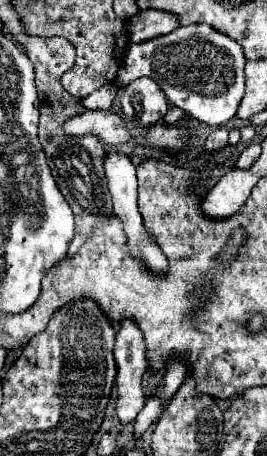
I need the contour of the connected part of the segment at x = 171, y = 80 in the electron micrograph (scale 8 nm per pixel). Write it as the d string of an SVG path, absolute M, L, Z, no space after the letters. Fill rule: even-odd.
M205 23L177 27L153 41L129 45L123 67L115 83L125 87L139 77L153 79L167 95L171 105L183 109L189 117L211 127L221 127L235 117L239 101L245 93L245 55L237 41L211 29Z

